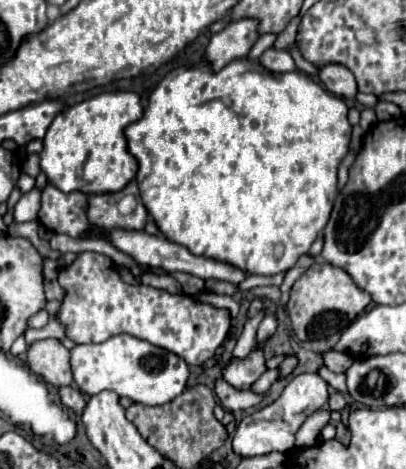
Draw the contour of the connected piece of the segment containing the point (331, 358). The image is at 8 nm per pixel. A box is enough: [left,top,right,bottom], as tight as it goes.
[322,350,354,372]

